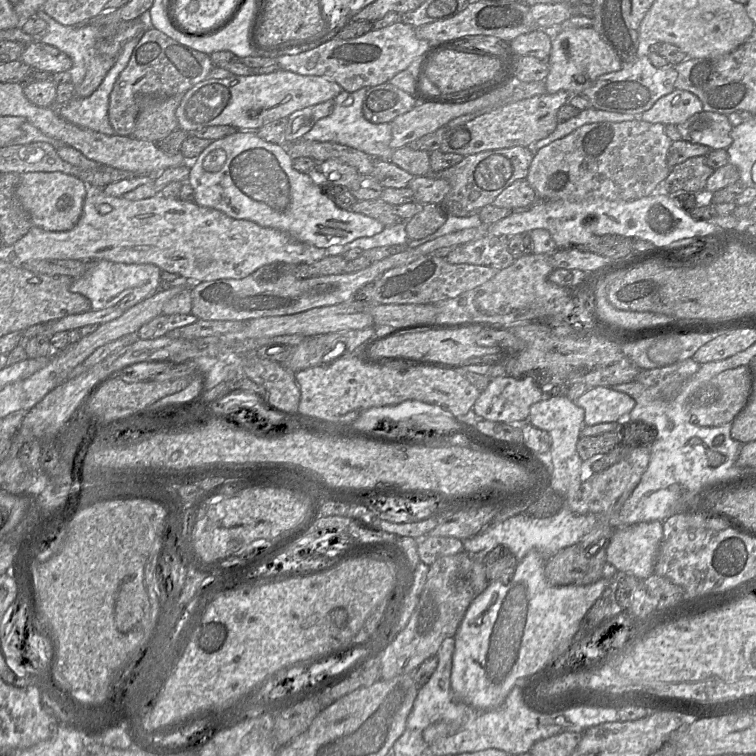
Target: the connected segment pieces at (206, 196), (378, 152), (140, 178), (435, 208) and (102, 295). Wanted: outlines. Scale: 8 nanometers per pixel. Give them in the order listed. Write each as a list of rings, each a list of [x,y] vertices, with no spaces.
[[[237,130],[235,133],[224,138],[212,141],[200,154],[192,161],[187,161],[190,167],[187,183],[194,190],[194,202],[202,207],[219,210],[227,216],[238,220],[249,220],[259,226],[273,228],[287,233],[297,241],[311,244],[317,248],[326,249],[329,251],[340,250],[344,245],[352,242],[357,238],[371,237],[380,233],[384,226],[377,220],[365,216],[363,214],[354,213],[350,210],[342,210],[336,207],[333,202],[320,192],[320,188],[308,176],[308,174],[300,173],[293,168],[292,158],[283,144],[269,143],[258,137],[255,131]]]
[[[360,88],[352,93],[342,90],[334,98],[332,112],[319,119],[302,137],[304,140],[318,142],[333,142],[362,151],[371,158],[389,161],[393,149],[390,147],[390,123],[375,124],[367,121],[362,114],[362,102],[367,88]]]
[[[132,175],[110,183],[101,190],[106,195],[126,200],[141,200],[156,194],[153,175]]]
[[[424,204],[421,210],[405,222],[410,240],[419,240],[440,228],[446,220],[446,213],[439,204]]]
[[[96,260],[88,263],[82,277],[73,279],[69,290],[87,298],[90,301],[91,311],[106,308],[119,308],[126,311],[156,292],[161,272],[152,264],[124,264]]]

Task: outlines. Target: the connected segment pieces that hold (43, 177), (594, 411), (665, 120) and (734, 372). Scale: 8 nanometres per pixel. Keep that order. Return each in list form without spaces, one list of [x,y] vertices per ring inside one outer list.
[[[28,172],[20,174],[16,195],[29,213],[33,226],[45,231],[67,231],[78,222],[89,187],[80,179],[62,172]]]
[[[604,386],[589,388],[575,402],[584,410],[585,426],[608,422],[621,424],[635,406],[629,395]]]
[[[674,89],[659,98],[654,105],[639,117],[649,123],[678,125],[688,118],[703,111],[700,99],[691,92]]]
[[[740,366],[723,371],[700,386],[688,402],[689,421],[703,427],[717,427],[732,423],[746,406],[752,391],[752,373],[749,366]]]

